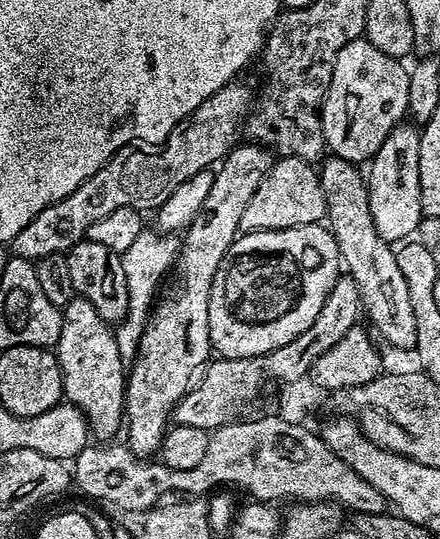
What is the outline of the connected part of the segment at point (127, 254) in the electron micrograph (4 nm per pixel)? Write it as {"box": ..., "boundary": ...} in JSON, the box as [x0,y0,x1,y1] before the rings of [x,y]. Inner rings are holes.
{"box":[114,229,180,364],"boundary":[[[143,229],[140,237],[130,248],[124,249],[122,264],[124,265],[124,277],[128,284],[128,313],[121,323],[117,324],[114,336],[120,349],[120,357],[123,364],[133,364],[138,346],[142,340],[142,334],[146,328],[146,321],[150,317],[152,306],[159,294],[158,286],[166,275],[166,270],[173,268],[180,246],[179,240],[170,233],[159,233],[157,230]],[[158,234],[158,235],[157,235]],[[155,294],[155,295],[154,295]]]}

